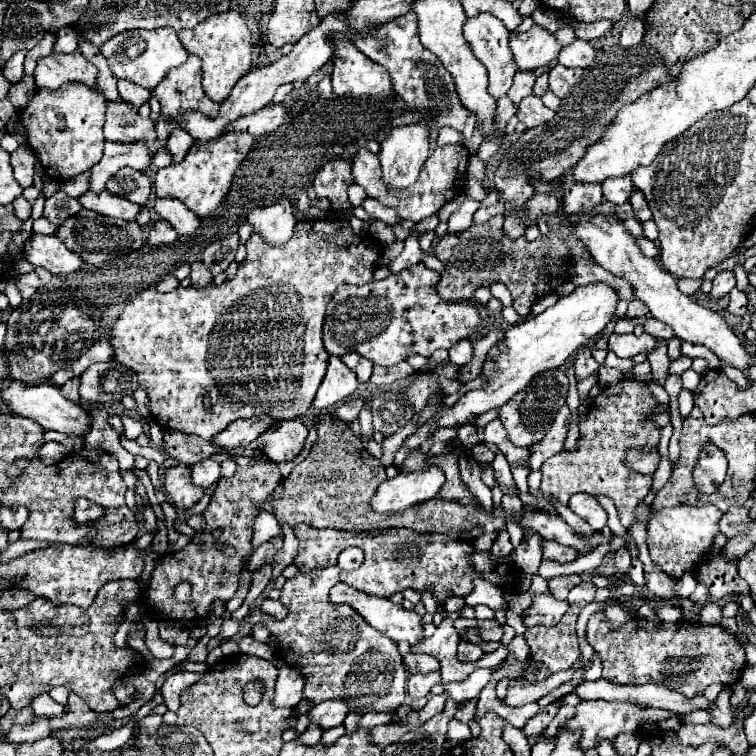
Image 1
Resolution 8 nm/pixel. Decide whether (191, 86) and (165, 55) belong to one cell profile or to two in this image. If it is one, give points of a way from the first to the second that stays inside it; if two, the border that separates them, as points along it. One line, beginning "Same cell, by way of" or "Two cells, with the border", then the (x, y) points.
Two cells, with the border (152, 91), (161, 83), (161, 80), (165, 78), (169, 70), (185, 64), (190, 55)

